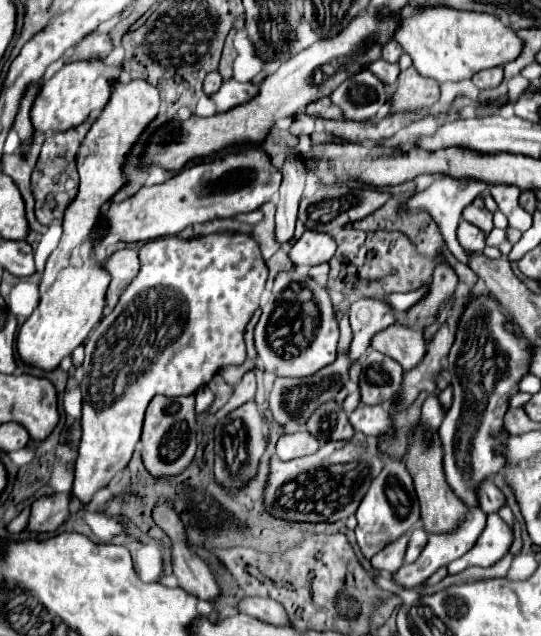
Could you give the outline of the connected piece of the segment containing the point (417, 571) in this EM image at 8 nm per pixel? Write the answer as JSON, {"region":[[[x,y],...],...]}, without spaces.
{"region":[[[470,508],[470,514],[466,516],[466,522],[462,522],[462,530],[458,530],[458,534],[434,534],[428,538],[428,544],[424,548],[424,552],[420,554],[420,558],[412,564],[404,564],[398,572],[392,574],[392,580],[402,586],[402,588],[416,588],[416,586],[422,586],[438,568],[442,566],[448,566],[452,560],[460,558],[464,552],[468,552],[478,534],[482,532],[482,526],[486,524],[486,514],[480,510],[480,508]]]}

